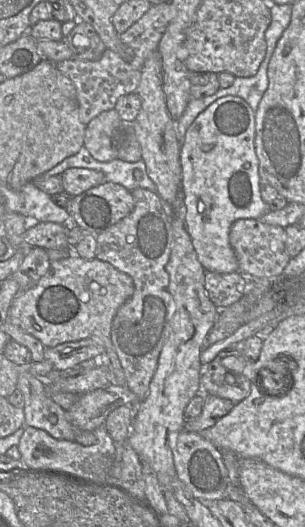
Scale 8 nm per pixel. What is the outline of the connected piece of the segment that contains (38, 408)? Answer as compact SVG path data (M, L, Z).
M31 371L19 374L17 388L24 397L27 426L42 429L56 439L75 441L84 446L97 442L93 431L80 429L67 418L67 411L52 399L45 381Z

